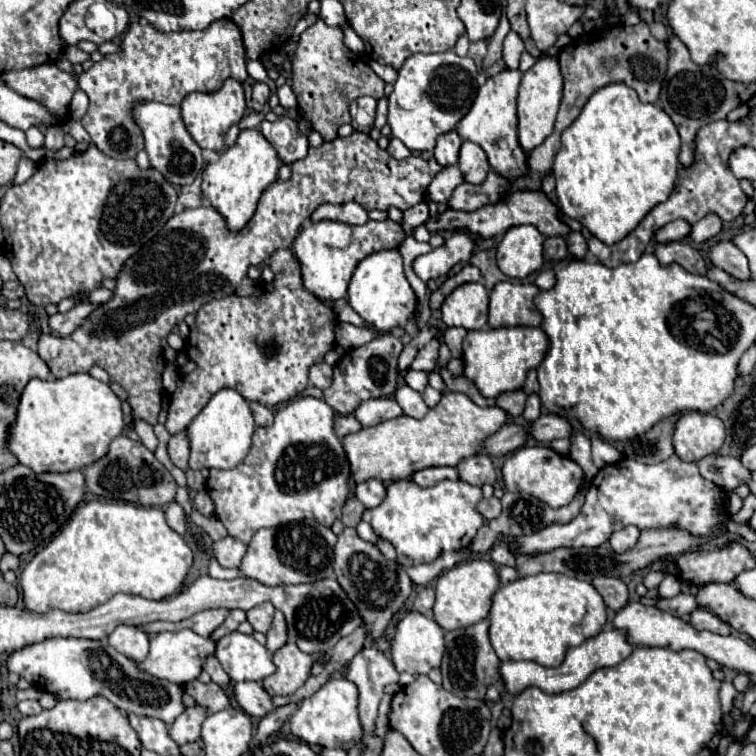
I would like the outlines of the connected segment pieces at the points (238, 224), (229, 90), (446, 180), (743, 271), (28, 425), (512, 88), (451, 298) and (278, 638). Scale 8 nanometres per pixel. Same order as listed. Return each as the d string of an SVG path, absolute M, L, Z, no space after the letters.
M243 129L239 133L239 139L233 147L223 151L219 155L217 163L209 163L203 171L203 197L211 203L213 209L217 209L229 231L239 231L243 229L249 219L255 213L257 201L261 193L277 181L277 171L279 171L281 161L277 161L277 153L265 137L261 137L259 129Z
M227 79L223 83L223 87L219 91L215 91L215 93L191 93L191 95L187 95L183 99L181 113L183 113L183 121L185 121L187 131L191 133L193 141L201 149L211 149L211 151L219 153L223 149L225 133L229 131L231 125L239 123L241 117L243 117L243 113L245 113L243 87L235 79Z
M445 167L441 173L433 177L433 181L427 187L427 199L435 203L447 203L453 189L463 183L461 171L457 167Z
M719 241L709 249L709 261L719 267L725 269L727 273L731 273L737 279L745 279L749 277L749 265L747 265L747 257L731 243L731 241Z
M89 373L63 379L31 379L21 395L17 421L9 431L9 449L35 473L67 473L99 461L123 429L121 399Z
M505 69L495 77L489 77L487 83L479 89L477 99L469 113L457 123L455 131L471 141L477 143L489 159L491 169L505 177L507 181L515 181L519 177L525 177L529 173L527 165L527 151L521 149L519 137L517 137L517 89L521 81L521 71Z
M465 283L445 297L441 305L443 323L447 327L485 329L487 327L489 293L481 283Z
M277 611L275 617L273 617L273 625L271 625L271 629L267 631L267 643L265 643L265 647L267 647L269 653L275 653L279 647L285 645L285 641L287 641L285 617L283 617L281 611Z

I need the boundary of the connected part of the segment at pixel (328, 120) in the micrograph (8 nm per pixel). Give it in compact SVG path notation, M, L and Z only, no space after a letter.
M317 19L299 37L293 57L293 93L297 97L301 117L313 123L313 129L323 135L325 141L337 137L337 129L351 123L349 103L359 95L375 99L383 97L385 81L379 79L371 67L343 45L343 31L339 27L327 27L323 19Z

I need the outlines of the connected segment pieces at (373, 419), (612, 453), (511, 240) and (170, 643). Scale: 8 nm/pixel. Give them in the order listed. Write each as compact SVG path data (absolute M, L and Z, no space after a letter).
M381 397L381 399L363 401L353 415L363 427L373 427L373 425L379 425L383 421L403 415L403 409L393 397Z
M591 437L591 453L593 453L593 461L597 467L605 467L611 463L617 463L621 459L621 453L607 441L603 441L601 437Z
M521 225L521 227L509 229L497 247L499 269L507 277L513 277L513 279L529 277L531 273L535 273L537 269L543 267L543 241L545 241L545 235L541 235L533 225Z
M191 629L157 633L155 637L151 637L151 649L149 649L147 659L139 665L143 669L149 669L149 673L153 673L153 677L165 677L167 681L185 685L201 675L205 659L215 653L215 645L217 643L211 637L201 637L201 635L193 633Z

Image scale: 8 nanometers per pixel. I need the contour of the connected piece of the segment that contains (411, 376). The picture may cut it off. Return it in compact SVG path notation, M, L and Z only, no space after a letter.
M407 371L405 373L405 383L415 389L417 393L423 393L423 389L429 385L429 375L425 371Z

